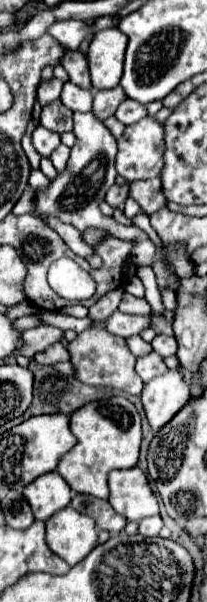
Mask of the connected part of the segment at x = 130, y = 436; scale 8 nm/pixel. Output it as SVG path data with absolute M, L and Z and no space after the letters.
M122 396L108 400L94 400L78 408L70 416L70 430L76 436L78 444L66 452L58 462L58 474L68 482L74 492L90 494L96 498L108 498L106 476L114 468L132 468L138 460L142 430L140 414L136 406Z

